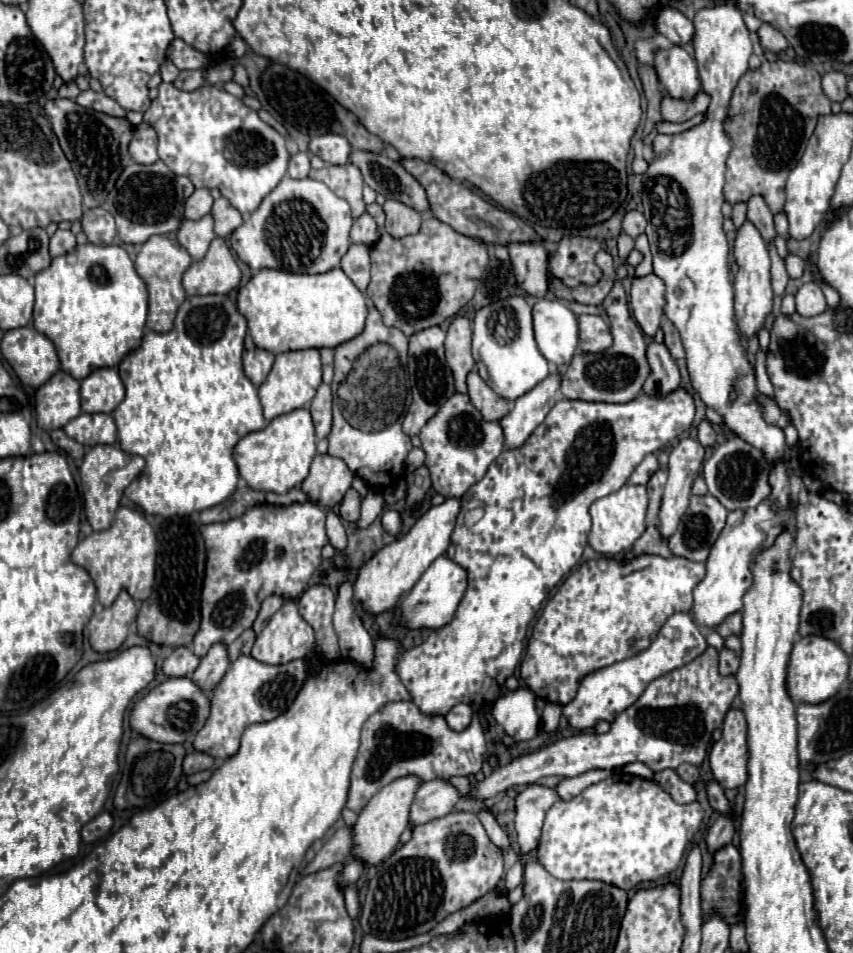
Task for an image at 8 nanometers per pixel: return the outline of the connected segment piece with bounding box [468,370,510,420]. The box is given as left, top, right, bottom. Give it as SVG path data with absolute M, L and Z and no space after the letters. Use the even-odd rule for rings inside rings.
M472 370L468 374L468 396L472 404L482 412L484 420L502 420L510 412L510 402L498 396L478 374L478 370Z

